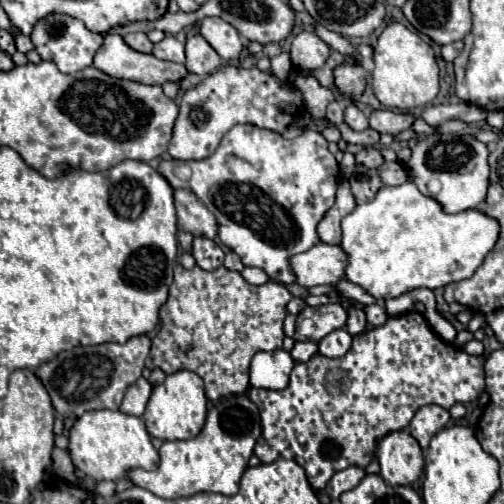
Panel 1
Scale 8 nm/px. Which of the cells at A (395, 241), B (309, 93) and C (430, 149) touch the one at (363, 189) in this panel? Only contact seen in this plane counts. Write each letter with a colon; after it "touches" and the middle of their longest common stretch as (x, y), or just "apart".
A: touches (373, 198)
B: apart
C: apart

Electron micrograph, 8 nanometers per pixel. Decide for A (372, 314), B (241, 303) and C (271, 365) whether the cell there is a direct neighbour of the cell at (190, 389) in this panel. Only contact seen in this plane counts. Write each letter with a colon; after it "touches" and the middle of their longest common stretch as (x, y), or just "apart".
A: apart
B: touches (197, 375)
C: apart

